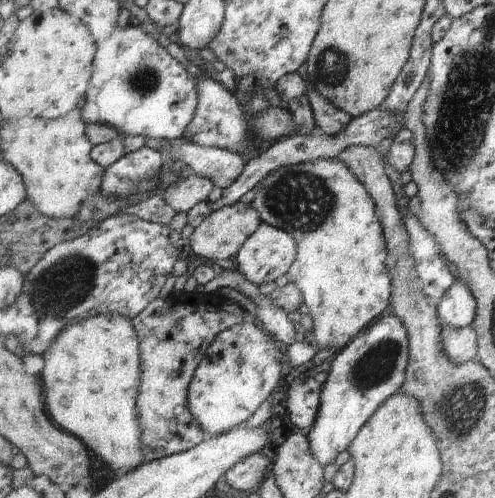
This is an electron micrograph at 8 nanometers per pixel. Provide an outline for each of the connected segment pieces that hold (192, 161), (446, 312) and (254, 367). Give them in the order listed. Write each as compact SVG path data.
M183 138L170 141L170 158L189 165L194 174L207 177L223 190L243 174L247 164L239 153L204 147Z
M461 280L437 301L437 312L443 324L450 327L466 327L472 324L477 316L477 301L471 289Z
M249 319L220 332L197 367L190 384L188 407L194 422L213 438L241 427L273 394L281 380L279 350Z

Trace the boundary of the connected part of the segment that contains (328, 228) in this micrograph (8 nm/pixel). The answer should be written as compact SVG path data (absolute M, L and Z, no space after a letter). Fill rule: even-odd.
M337 157L320 158L306 163L298 165L287 165L278 168L276 171L269 173L255 188L256 194L251 202L251 206L260 214L260 220L263 223L267 223L283 230L286 230L292 238L297 241L298 255L297 260L292 264L292 269L288 272L287 277L289 282L294 282L300 289L304 298L304 302L309 310L309 315L313 322L313 338L311 341L305 340L301 343L283 345L282 353L285 354L287 360L287 366L291 373L305 370L311 364L311 360L315 358L315 354L321 349L329 349L333 352L339 352L343 350L361 331L365 330L369 325L372 325L391 304L393 281L394 276L392 274L389 246L387 238L384 235L384 226L379 216L379 210L376 202L372 199L372 196L368 193L365 185L353 174L353 171L345 164L344 161Z

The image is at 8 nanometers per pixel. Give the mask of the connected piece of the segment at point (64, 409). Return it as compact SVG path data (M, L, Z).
M120 314L95 315L79 322L69 323L53 341L52 347L46 350L45 354L46 368L43 372L43 381L45 381L45 402L49 409L49 414L52 414L53 420L57 422L63 430L68 430L78 439L81 439L86 446L91 449L97 456L101 456L110 468L118 474L128 472L137 468L143 463L149 462L150 453L142 443L142 428L138 418L137 397L139 394L139 386L142 377L142 358L140 355L140 338L136 327L133 326L131 320Z

